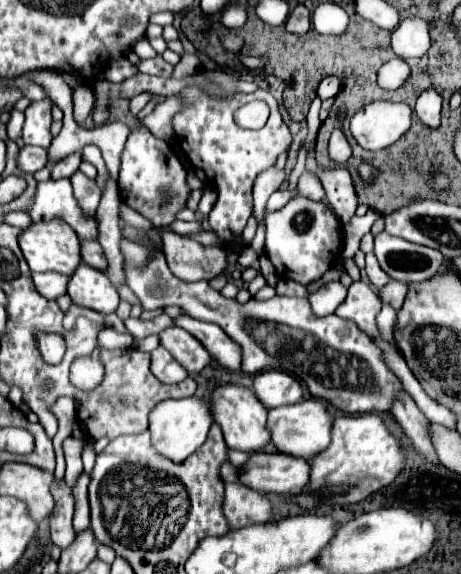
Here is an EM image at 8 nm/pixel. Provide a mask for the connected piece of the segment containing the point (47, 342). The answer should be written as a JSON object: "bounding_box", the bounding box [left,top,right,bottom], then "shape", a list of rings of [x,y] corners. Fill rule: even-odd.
{"bounding_box":[38,333,66,363],"shape":[[[40,333],[38,341],[42,343],[42,351],[52,351],[52,363],[60,363],[60,359],[64,357],[64,351],[66,351],[64,339],[60,335]]]}

